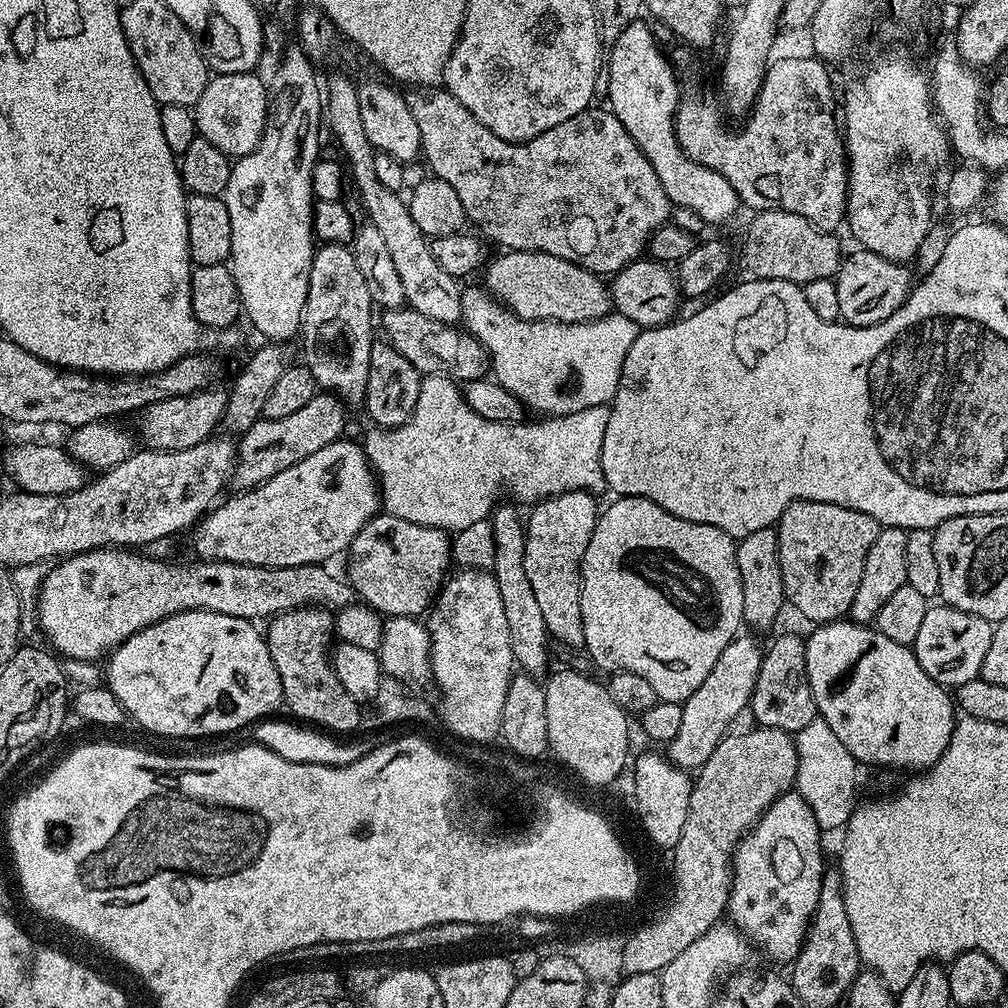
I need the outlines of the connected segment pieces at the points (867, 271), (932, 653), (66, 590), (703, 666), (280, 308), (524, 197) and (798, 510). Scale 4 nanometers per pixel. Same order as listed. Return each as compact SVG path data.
M855 251L841 259L840 270L834 277L838 286L838 310L843 323L865 328L882 323L907 302L914 287L914 276L903 263L887 260L873 252Z
M929 607L922 627L918 629L914 651L922 670L926 670L934 682L955 690L962 686L962 682L970 682L979 677L982 662L986 662L986 650L990 650L994 624L993 621L972 616L957 608L939 607Z
M116 546L91 548L88 552L65 555L53 563L56 565L52 564L47 569L37 602L39 631L48 635L49 642L53 644L51 647L61 657L99 661L100 655L103 657L146 625L191 608L205 608L218 614L230 614L234 618L260 622L260 619L263 621L277 616L279 612L289 612L292 608L323 606L329 610L339 610L354 600L353 587L349 581L344 578L339 580L324 564L263 568L199 558L192 558L189 564L171 564L168 560L155 560L152 556L139 556L136 552L139 551L121 550Z
M622 496L613 499L608 509L601 511L596 517L594 534L590 534L590 546L586 546L584 561L580 563L580 593L582 594L582 622L584 623L584 648L588 656L604 671L611 674L617 670L630 674L642 674L650 686L654 686L657 701L665 700L675 704L683 704L702 686L706 674L714 670L714 662L718 662L718 654L726 650L728 643L741 631L744 624L742 610L742 578L740 567L736 561L737 541L728 536L718 526L710 526L702 522L690 522L686 518L678 518L662 506L637 496Z
M285 47L280 58L280 65L270 79L268 117L262 138L254 151L233 163L230 182L226 182L222 197L230 213L230 267L238 286L240 307L246 320L248 316L249 322L268 342L286 342L295 332L297 335L301 331L304 303L310 286L312 255L318 247L312 230L312 171L316 169L316 161L321 155L322 84L316 81L317 65L309 60L303 48Z
M416 86L407 93L406 99L410 106L410 114L414 114L414 122L418 122L422 160L432 167L429 168L431 175L442 178L442 182L450 182L450 186L454 186L455 192L458 193L458 199L462 201L465 217L471 223L473 220L481 228L479 231L493 245L495 245L494 243L501 244L499 246L501 249L509 252L554 254L554 258L566 258L566 262L574 262L578 266L596 273L601 278L608 278L621 272L626 265L641 259L645 255L648 240L654 234L654 230L669 223L670 205L666 198L666 190L662 190L662 182L658 182L658 174L654 174L654 166L650 166L646 154L642 154L642 150L636 145L634 138L630 138L626 126L622 126L622 122L618 122L618 118L607 107L590 106L582 114L568 116L566 122L558 122L558 126L554 126L554 130L546 130L546 134L538 134L538 138L517 142L498 138L498 134L494 134L486 126L482 126L482 122L478 122L478 118L474 114L470 114L470 110L466 110L466 106L462 106L462 102L458 102L458 98L447 90L433 90L428 86Z
M799 500L780 515L774 527L785 601L816 626L847 617L854 594L858 594L858 582L862 582L866 554L870 554L881 525L858 510Z

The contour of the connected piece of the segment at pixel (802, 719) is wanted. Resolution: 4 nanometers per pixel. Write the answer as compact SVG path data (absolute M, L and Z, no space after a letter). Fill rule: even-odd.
M784 632L772 645L767 645L764 660L758 670L758 682L752 691L750 713L761 728L773 728L783 732L796 732L818 717L816 703L806 674L806 640Z

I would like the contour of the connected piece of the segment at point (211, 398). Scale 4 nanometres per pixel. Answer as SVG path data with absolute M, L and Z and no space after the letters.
M209 386L200 391L181 396L167 396L162 402L154 402L139 413L140 440L145 449L153 452L173 452L198 446L209 439L222 424L228 406L228 393L222 387Z

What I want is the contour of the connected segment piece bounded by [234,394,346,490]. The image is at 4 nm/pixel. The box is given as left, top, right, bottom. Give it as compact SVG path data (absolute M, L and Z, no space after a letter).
M318 394L310 398L302 410L289 414L287 418L266 420L261 418L250 426L250 430L242 433L238 440L238 459L234 469L236 488L247 490L256 488L282 470L294 466L294 462L302 462L302 458L310 458L322 446L330 446L335 440L341 439L344 432L344 411L346 405L339 396Z

